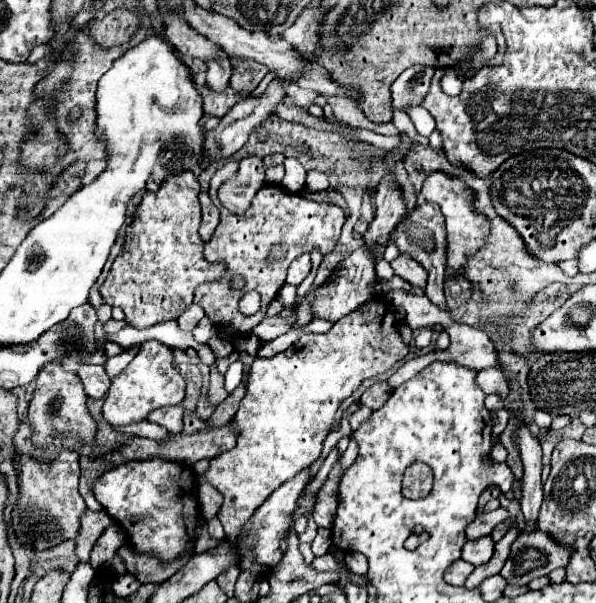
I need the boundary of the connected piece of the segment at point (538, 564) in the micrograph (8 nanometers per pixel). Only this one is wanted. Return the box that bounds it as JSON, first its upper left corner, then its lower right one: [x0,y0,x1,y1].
[500,532,570,586]

